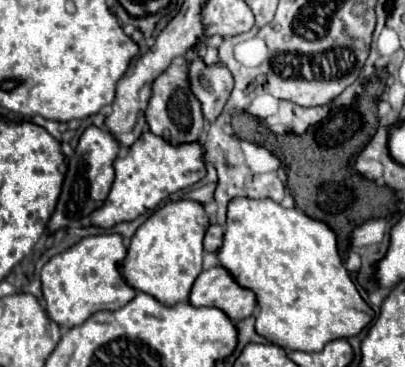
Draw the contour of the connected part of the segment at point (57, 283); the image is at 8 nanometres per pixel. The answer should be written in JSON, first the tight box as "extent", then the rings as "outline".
{"extent":[41,234,135,328],"outline":[[[99,234],[87,236],[69,250],[53,256],[41,270],[41,288],[47,316],[63,328],[73,328],[83,324],[99,310],[123,308],[135,296],[135,290],[117,270],[117,264],[125,258],[125,254],[127,250],[119,234]]]}

